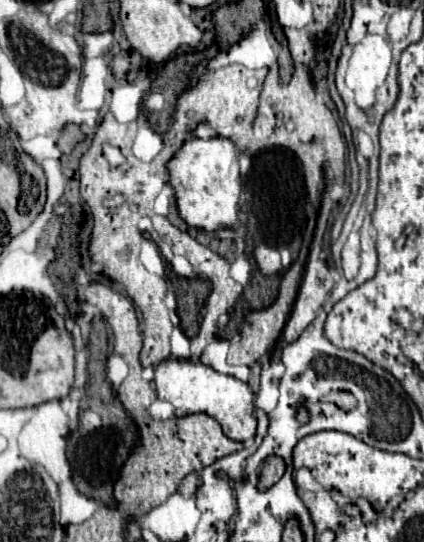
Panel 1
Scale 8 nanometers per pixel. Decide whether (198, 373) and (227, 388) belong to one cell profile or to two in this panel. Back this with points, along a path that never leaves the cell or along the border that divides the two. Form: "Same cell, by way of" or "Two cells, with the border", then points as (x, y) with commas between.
Same cell, by way of (212, 383)

